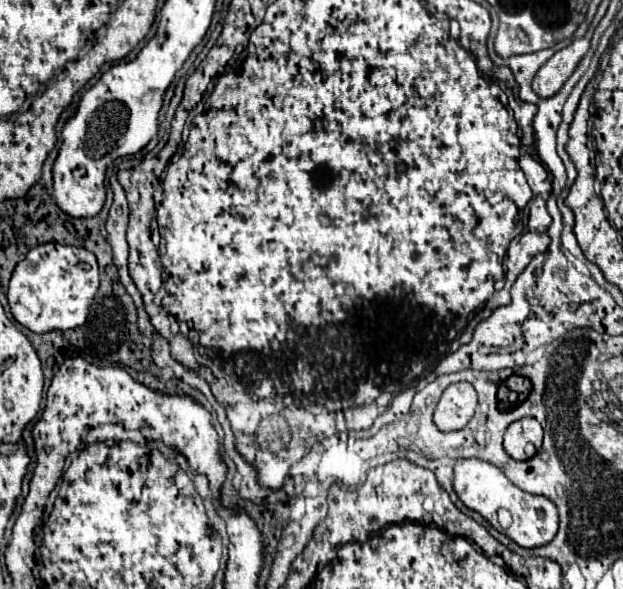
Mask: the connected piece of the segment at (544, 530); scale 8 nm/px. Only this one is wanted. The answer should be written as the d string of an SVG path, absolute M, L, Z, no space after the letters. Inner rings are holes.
M461 459L455 463L455 491L459 495L459 499L473 511L481 513L497 531L505 533L509 539L513 539L515 543L519 543L521 547L533 549L533 547L541 547L545 543L549 543L559 527L559 517L557 517L557 507L551 499L543 497L543 495L531 495L527 491L521 491L519 487L515 487L505 473L487 463L487 461L479 461L479 459ZM505 507L511 511L513 515L513 523L509 529L501 529L499 521L497 521L497 509Z

